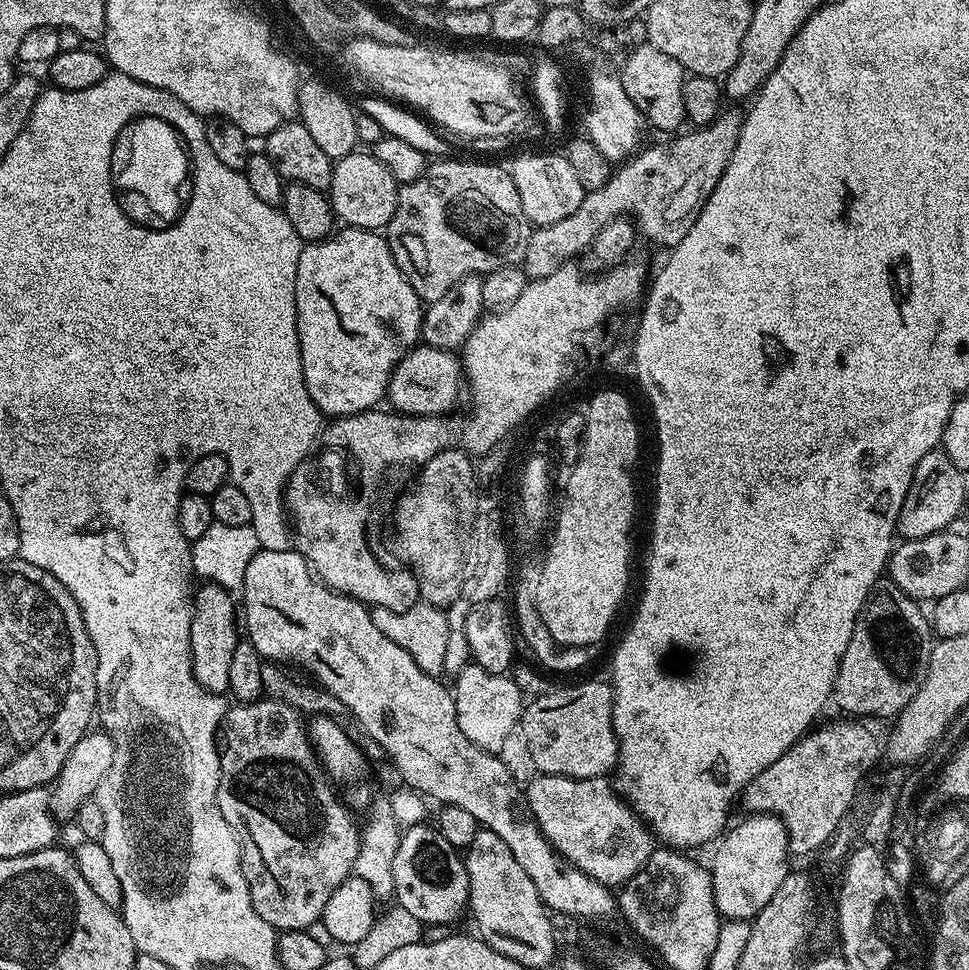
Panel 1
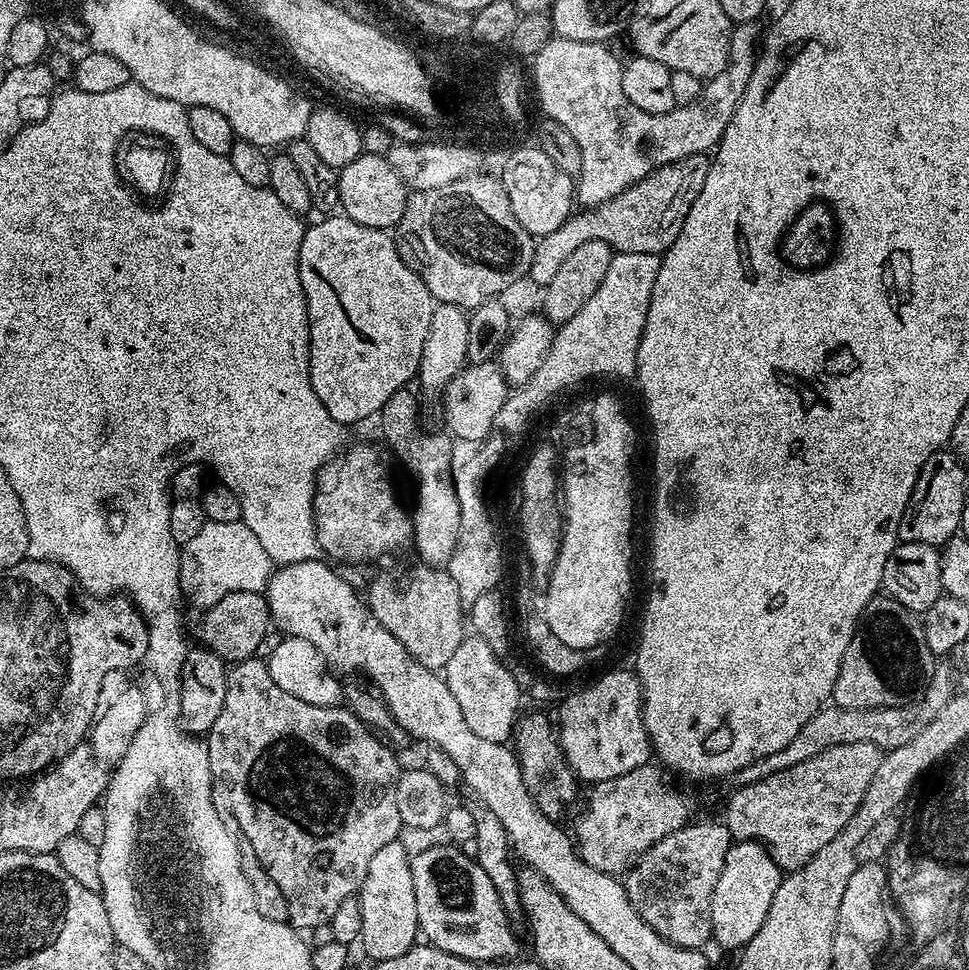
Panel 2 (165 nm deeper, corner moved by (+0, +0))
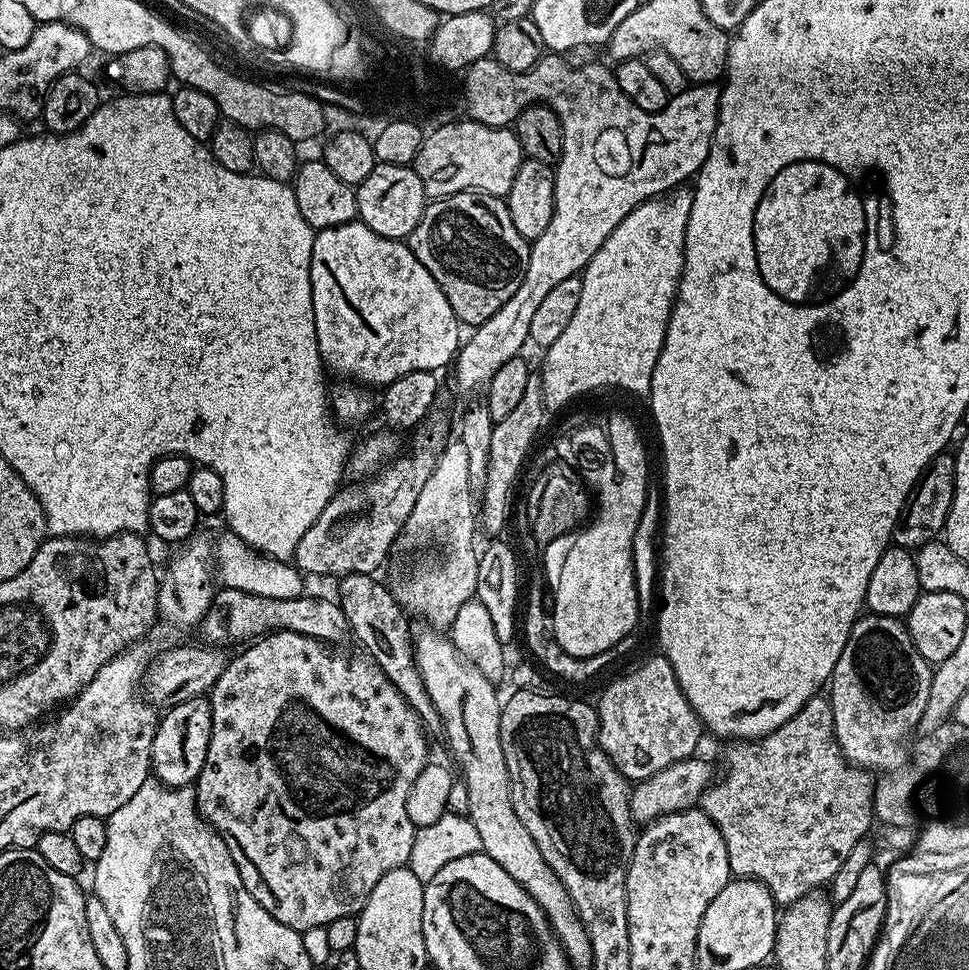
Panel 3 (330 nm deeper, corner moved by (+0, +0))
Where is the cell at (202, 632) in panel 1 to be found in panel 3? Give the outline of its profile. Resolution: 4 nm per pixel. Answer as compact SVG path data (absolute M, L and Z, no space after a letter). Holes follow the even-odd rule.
M207 695L173 703L168 713L159 717L152 743L152 767L155 779L168 788L187 788L195 785L206 762L212 729L212 702Z

